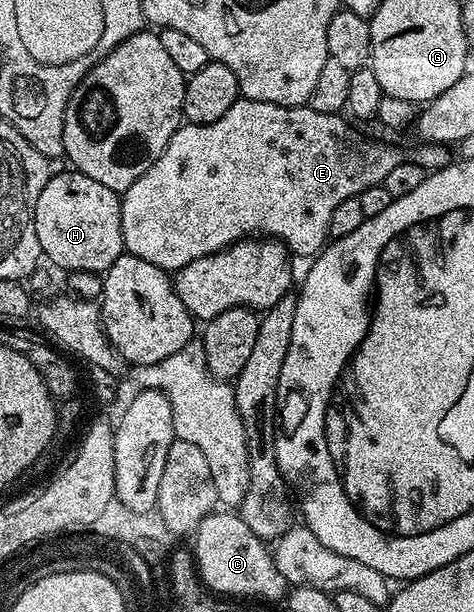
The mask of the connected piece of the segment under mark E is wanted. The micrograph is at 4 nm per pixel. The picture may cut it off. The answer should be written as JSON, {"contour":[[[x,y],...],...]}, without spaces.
{"contour":[[[239,97],[238,102],[232,104],[220,120],[212,120],[212,124],[179,126],[172,140],[168,140],[168,148],[160,152],[160,160],[121,195],[125,253],[140,256],[140,260],[148,260],[148,264],[156,264],[161,270],[176,272],[192,264],[192,260],[200,260],[226,249],[233,242],[259,234],[277,238],[291,255],[314,256],[327,245],[332,208],[343,200],[358,197],[364,188],[381,186],[384,176],[407,158],[428,172],[442,170],[452,161],[451,147],[440,142],[423,145],[423,150],[414,150],[411,154],[370,138],[361,142],[344,119],[342,114],[316,112],[309,104],[277,106]]]}

